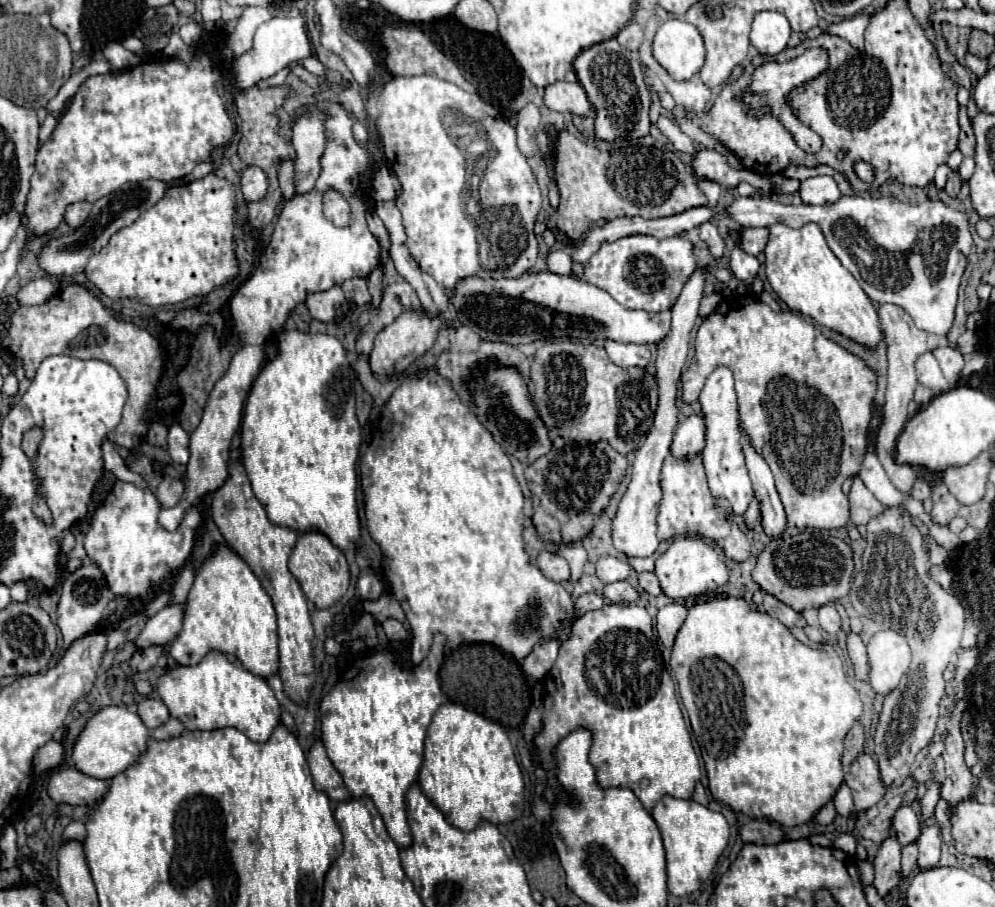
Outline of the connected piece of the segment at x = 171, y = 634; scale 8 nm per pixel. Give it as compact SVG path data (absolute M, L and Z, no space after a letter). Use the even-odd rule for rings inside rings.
M165 606L153 618L147 620L143 632L133 640L135 646L151 646L161 640L175 640L181 630L183 620L183 606Z

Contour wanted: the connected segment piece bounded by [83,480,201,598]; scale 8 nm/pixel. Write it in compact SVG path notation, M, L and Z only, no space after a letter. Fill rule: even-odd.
M121 480L113 484L103 504L95 510L83 546L87 556L103 570L115 596L145 596L153 582L159 582L173 570L181 568L189 558L193 548L193 534L201 522L199 510L191 508L185 514L179 530L173 534L157 524L159 510L161 506L149 488L139 488Z

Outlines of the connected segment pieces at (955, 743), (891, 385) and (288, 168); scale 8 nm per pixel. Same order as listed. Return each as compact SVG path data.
M961 700L955 706L955 710L947 722L949 740L945 740L945 752L943 752L945 782L941 788L941 798L945 798L947 804L951 804L951 806L959 804L965 798L971 798L973 796L973 784L975 784L975 778L963 760L965 746L963 746L959 724L961 724L961 714L963 714L965 706L967 706L967 702Z
M885 304L885 306L879 306L879 316L881 316L881 328L883 328L883 336L885 336L885 344L887 344L887 358L889 358L889 376L887 376L887 392L885 392L885 404L883 406L883 418L881 422L881 428L876 436L875 452L881 466L885 468L889 480L893 482L893 486L903 492L903 494L909 494L915 480L917 480L917 474L913 470L913 466L909 464L899 464L895 460L895 448L897 448L897 438L899 434L903 432L907 420L909 420L909 402L913 400L913 394L915 394L915 388L917 388L917 376L915 376L915 360L923 354L923 352L929 352L933 348L941 348L941 344L947 344L945 336L933 336L929 332L923 332L919 330L911 316L905 314L901 308L893 306L893 304Z
M281 162L281 166L279 166L279 184L281 184L285 200L291 200L297 194L295 188L293 188L295 180L297 180L297 172L293 172L293 162Z

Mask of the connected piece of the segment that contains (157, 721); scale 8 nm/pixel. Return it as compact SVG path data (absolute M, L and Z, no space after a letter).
M143 698L137 704L137 714L149 730L155 730L157 726L167 722L167 718L169 718L169 710L159 698Z

